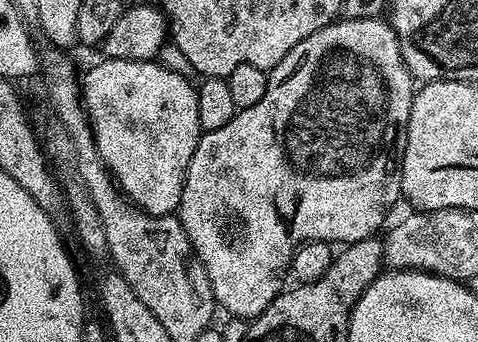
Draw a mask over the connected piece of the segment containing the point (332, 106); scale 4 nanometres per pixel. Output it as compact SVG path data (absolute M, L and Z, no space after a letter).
M340 18L335 23L325 26L321 30L317 30L313 34L309 34L309 38L305 38L301 42L297 42L297 46L293 46L293 50L289 50L289 54L285 54L285 58L281 58L281 62L277 62L277 66L267 72L267 85L265 86L265 94L261 98L261 102L256 102L254 106L248 108L240 108L232 120L225 122L225 126L221 126L221 130L213 130L212 132L203 132L199 137L193 158L187 167L187 177L183 179L183 202L181 205L181 219L183 221L183 229L189 238L189 242L193 246L195 256L199 263L203 265L204 272L207 273L207 282L211 285L211 292L215 296L215 303L220 309L228 308L231 311L230 315L235 318L254 318L260 316L263 311L269 306L269 302L273 302L273 298L279 295L283 284L283 272L290 269L291 259L301 245L309 240L325 240L328 242L336 242L340 240L340 245L346 246L356 244L359 240L369 240L376 235L375 232L383 224L383 215L390 210L395 204L395 199L400 199L399 191L399 166L403 159L403 143L407 137L407 123L409 122L409 114L411 113L411 103L416 94L416 89L413 85L413 77L411 71L405 66L405 62L401 58L401 50L399 43L395 37L395 31L392 30L390 23L383 18L357 18L349 20Z

